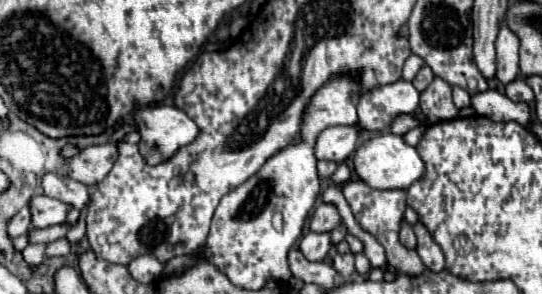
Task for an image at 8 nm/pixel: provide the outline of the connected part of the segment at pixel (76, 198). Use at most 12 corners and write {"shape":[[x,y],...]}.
{"shape":[[49,172],[43,176],[47,196],[71,204],[65,226],[73,228],[89,200],[87,186]]}

